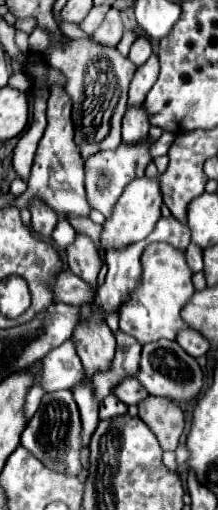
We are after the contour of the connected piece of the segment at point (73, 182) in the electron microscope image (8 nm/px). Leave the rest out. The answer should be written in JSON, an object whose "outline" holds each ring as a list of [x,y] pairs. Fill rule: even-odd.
{"outline":[[[55,87],[47,99],[47,129],[45,135],[37,147],[29,187],[27,191],[17,197],[17,207],[23,209],[33,197],[39,197],[47,201],[59,215],[89,215],[91,207],[85,197],[83,187],[83,157],[79,155],[79,147],[75,147],[73,141],[73,121],[71,121],[71,99],[65,93],[65,89]]]}

